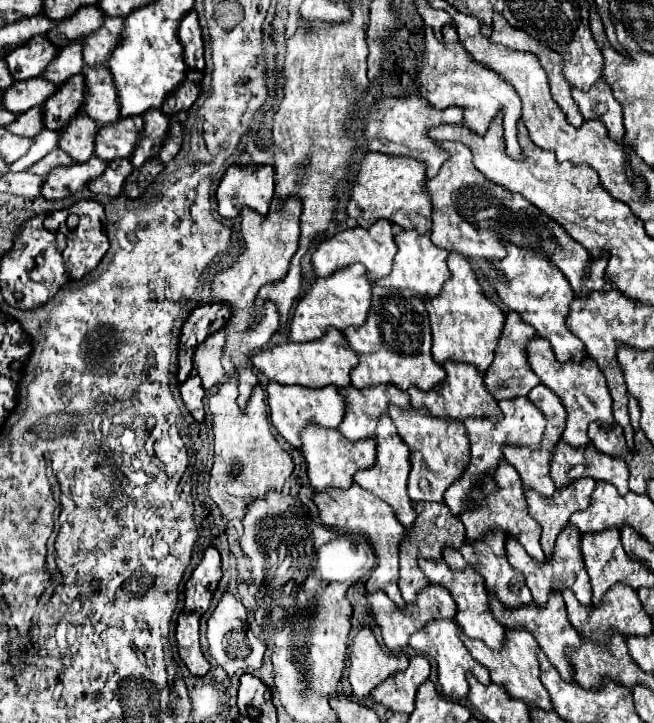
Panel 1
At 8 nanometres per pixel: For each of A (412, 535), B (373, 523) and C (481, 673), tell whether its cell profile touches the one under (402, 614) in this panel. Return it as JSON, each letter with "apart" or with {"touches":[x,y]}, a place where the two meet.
{"A":{"touches":[417,594]},"B":{"touches":[387,595]},"C":{"touches":[426,625]}}

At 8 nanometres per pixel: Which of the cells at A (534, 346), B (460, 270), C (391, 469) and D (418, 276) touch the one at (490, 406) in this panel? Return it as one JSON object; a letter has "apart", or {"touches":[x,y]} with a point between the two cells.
{"A":"apart","B":{"touches":[466,362]},"C":"apart","D":"apart"}

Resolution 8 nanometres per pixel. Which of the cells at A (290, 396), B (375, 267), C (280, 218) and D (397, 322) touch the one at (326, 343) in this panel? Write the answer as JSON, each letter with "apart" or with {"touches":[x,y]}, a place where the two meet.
{"A":{"touches":[304,385]},"B":"apart","C":{"touches":[253,356]},"D":{"touches":[354,352]}}

